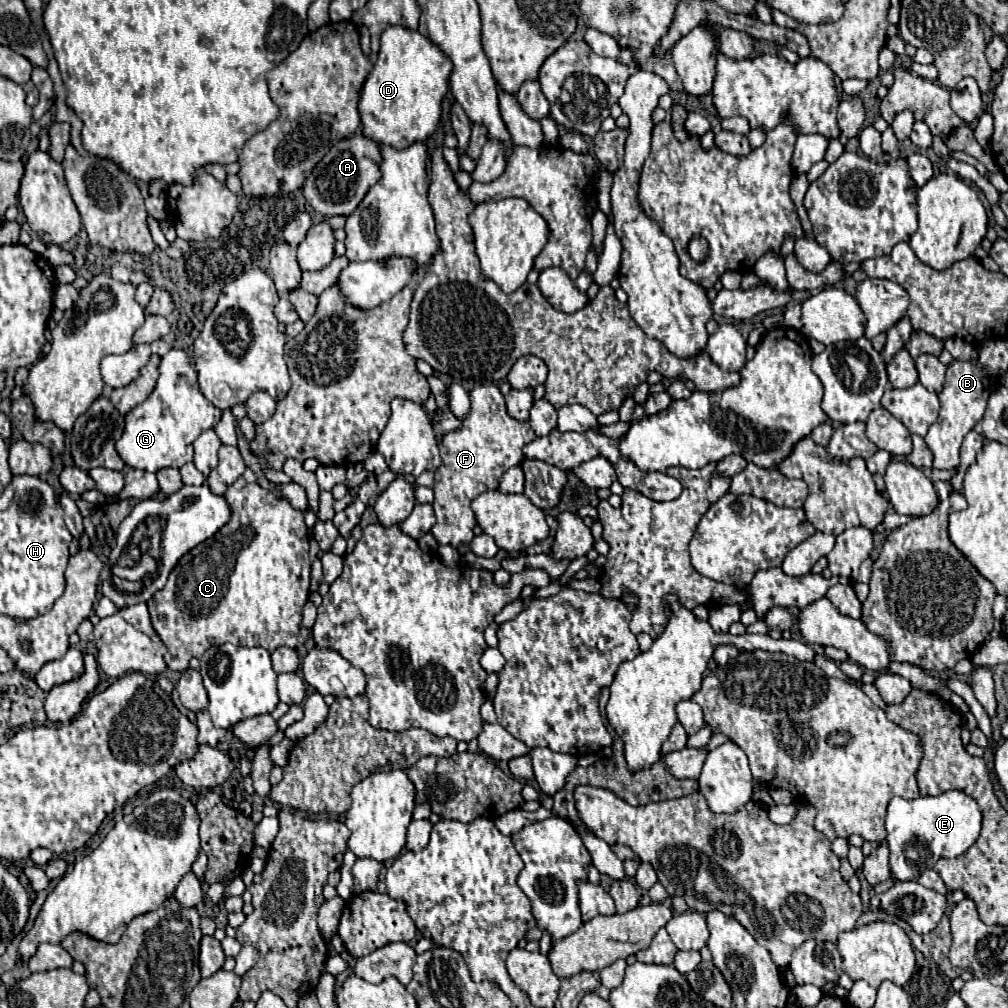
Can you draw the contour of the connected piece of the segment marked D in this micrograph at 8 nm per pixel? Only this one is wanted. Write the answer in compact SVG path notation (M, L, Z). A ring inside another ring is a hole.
M402 26L386 28L378 60L360 88L358 112L364 128L362 134L376 144L398 150L414 142L424 142L440 122L442 98L448 90L450 72L450 58L420 32Z

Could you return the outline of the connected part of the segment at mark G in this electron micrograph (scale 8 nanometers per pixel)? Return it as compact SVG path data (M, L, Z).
M172 348L166 356L162 356L158 372L160 378L156 382L156 388L146 402L126 414L122 438L116 442L116 452L128 466L148 472L158 472L166 466L182 468L186 462L192 462L192 442L204 430L216 426L222 416L222 410L216 410L216 406L212 406L200 394L196 370L192 368L186 352Z

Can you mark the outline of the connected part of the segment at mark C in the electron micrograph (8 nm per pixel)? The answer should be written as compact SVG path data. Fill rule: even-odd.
M242 476L228 486L224 496L228 504L234 506L230 522L226 522L212 538L186 552L172 568L166 586L156 592L148 604L154 630L168 648L164 660L172 670L188 670L190 658L200 658L208 648L226 642L248 648L262 646L272 654L278 646L298 648L310 636L308 628L302 626L302 608L308 602L312 570L308 526L304 524L302 512L292 508L286 498L264 490L258 484L248 484Z

